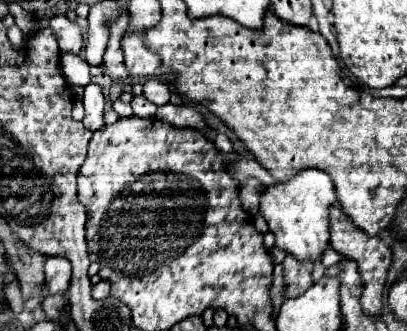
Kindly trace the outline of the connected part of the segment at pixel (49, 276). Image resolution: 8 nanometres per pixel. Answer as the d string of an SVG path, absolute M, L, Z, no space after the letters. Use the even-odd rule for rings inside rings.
M47 258L45 262L45 284L49 294L65 294L69 292L69 282L71 282L71 264L69 260L61 258Z

